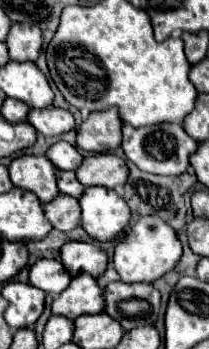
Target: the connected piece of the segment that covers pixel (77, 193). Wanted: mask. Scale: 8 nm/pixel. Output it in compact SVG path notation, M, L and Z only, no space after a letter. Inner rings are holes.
M58 170L56 176L58 176L58 190L62 194L70 194L74 198L80 198L82 196L84 186L78 182L78 178L76 178L74 172L62 172L62 170Z

